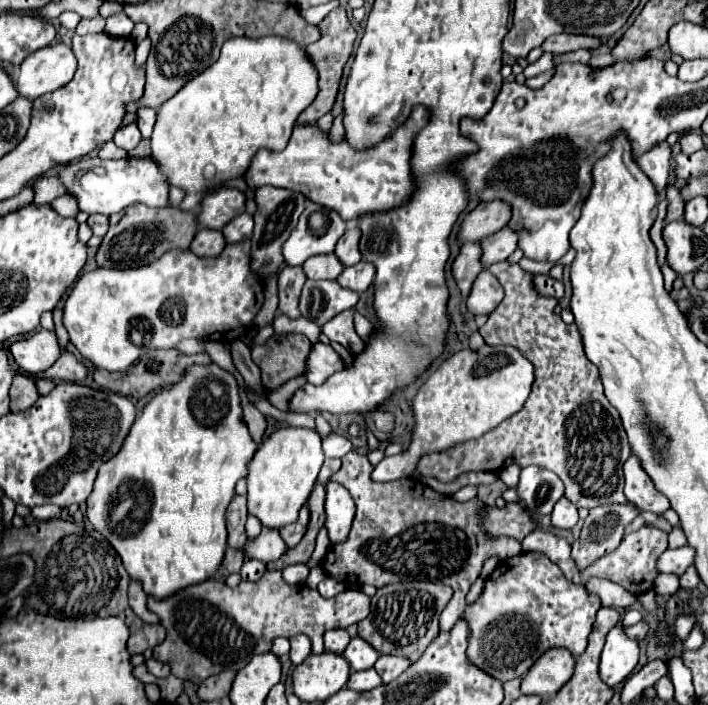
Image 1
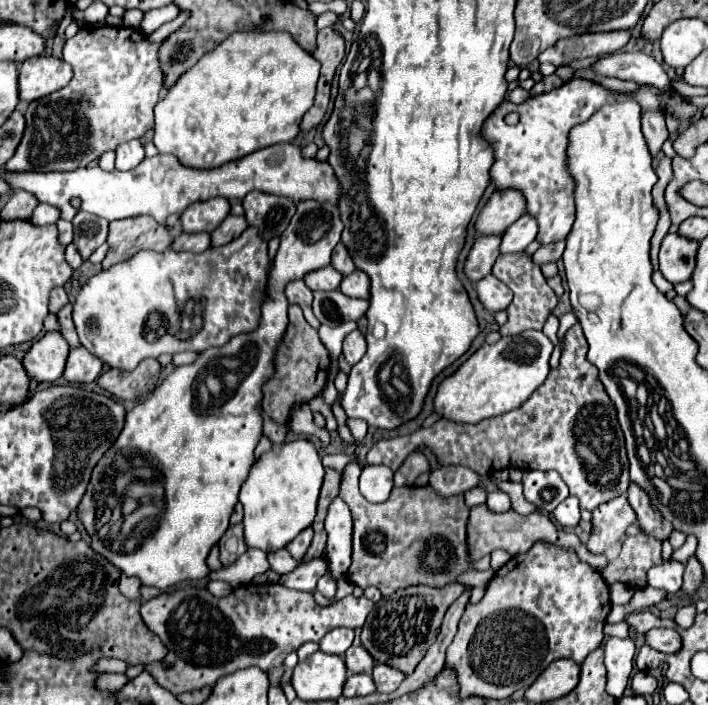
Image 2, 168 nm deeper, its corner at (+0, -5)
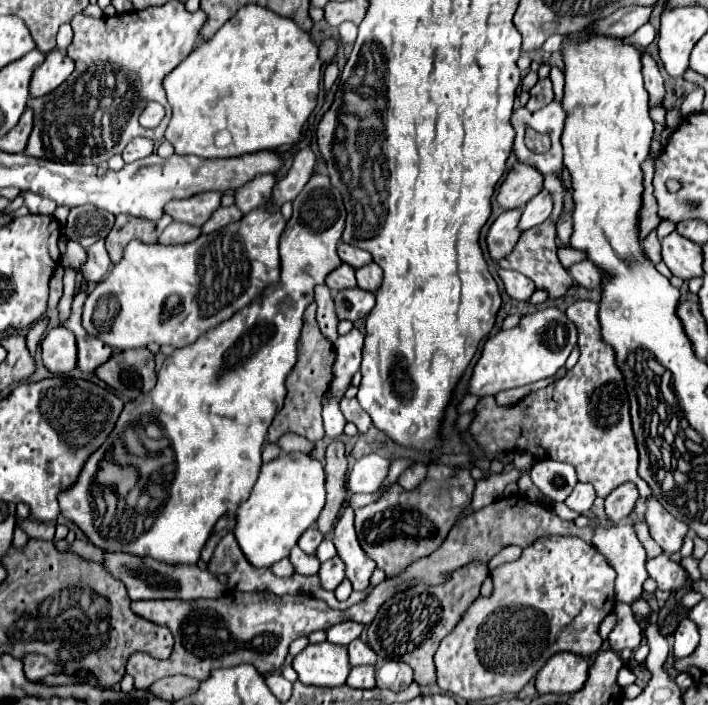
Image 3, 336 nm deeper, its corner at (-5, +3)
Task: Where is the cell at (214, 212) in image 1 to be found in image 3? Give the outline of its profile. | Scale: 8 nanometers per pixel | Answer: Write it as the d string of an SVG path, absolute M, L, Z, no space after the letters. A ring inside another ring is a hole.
M202 192L192 198L184 200L172 200L164 212L170 214L176 222L188 222L194 226L202 226L212 212L220 206L222 192Z

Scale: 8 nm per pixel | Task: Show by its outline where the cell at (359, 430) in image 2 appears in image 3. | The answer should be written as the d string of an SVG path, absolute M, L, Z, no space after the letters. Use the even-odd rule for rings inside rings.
M340 398L338 404L340 404L340 410L342 410L344 418L346 418L348 422L354 422L360 434L364 434L364 432L372 426L370 416L360 408L360 404L358 404L356 398Z

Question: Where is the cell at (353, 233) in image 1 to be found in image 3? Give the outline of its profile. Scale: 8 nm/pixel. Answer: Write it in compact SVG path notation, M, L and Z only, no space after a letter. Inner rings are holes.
M344 242L338 244L338 256L340 256L342 262L350 264L352 268L360 268L360 266L372 262L372 256L366 250L360 250L360 248L344 244Z

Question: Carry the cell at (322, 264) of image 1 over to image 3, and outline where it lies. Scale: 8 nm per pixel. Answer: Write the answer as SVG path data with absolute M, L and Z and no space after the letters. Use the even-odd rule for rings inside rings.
M340 264L338 268L334 268L328 276L326 276L326 286L332 292L338 292L340 288L352 288L356 286L356 278L354 278L354 268L348 264Z

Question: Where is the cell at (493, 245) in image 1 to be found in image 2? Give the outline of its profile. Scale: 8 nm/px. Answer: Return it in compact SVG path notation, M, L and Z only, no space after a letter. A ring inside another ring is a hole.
M523 214L517 222L513 222L505 234L503 234L503 242L501 242L501 252L519 252L525 250L537 236L537 220L531 214Z

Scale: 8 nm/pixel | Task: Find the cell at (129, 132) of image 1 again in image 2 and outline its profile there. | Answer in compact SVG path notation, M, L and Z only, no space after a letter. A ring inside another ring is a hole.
M139 140L125 142L117 148L117 170L131 170L145 158L145 148Z

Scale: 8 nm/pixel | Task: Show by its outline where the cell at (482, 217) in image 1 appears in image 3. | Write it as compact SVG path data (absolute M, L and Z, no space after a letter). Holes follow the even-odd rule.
M516 164L498 188L496 202L502 210L522 208L542 190L542 174L526 164Z

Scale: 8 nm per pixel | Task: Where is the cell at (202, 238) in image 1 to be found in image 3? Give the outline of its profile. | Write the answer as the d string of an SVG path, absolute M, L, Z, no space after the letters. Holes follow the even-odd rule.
M172 222L158 238L160 244L186 244L196 240L202 234L202 230L198 226L192 224L184 224L184 222Z

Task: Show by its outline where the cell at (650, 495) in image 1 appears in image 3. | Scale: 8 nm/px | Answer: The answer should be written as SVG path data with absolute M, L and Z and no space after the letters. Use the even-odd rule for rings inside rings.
M650 496L646 500L646 524L650 526L652 538L660 544L660 548L666 554L678 552L682 546L682 540L688 532L688 526L670 516L666 508L656 500L656 496Z

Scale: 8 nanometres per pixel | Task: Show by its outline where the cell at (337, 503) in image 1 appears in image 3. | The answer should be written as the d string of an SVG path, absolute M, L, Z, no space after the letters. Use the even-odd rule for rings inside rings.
M346 504L342 510L342 516L338 518L334 526L334 546L338 550L338 556L346 564L346 578L352 582L354 590L364 590L370 584L370 576L376 568L376 564L362 552L356 530L354 530L354 510Z

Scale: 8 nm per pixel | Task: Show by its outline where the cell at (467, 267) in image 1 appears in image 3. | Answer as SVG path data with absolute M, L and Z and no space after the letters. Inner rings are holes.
M520 208L516 210L506 210L502 212L494 224L490 226L488 230L488 236L486 236L486 246L488 246L488 254L492 260L502 260L506 254L512 252L514 244L518 242L520 238L520 232L516 230L516 224L518 224L518 216L522 214Z

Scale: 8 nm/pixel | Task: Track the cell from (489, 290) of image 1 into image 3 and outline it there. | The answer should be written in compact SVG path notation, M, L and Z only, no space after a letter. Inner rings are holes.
M498 270L500 280L504 282L504 290L510 298L514 300L528 300L530 294L534 292L534 282L528 280L526 276L522 276L520 272L514 270Z

